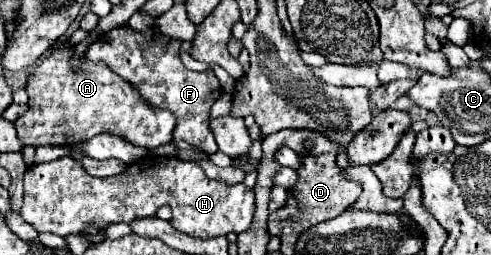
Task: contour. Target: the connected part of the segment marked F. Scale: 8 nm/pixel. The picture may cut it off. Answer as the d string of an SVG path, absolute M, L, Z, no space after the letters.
M125 25L101 35L87 49L87 57L93 61L105 61L111 71L129 81L149 105L171 111L177 117L173 131L175 141L187 141L189 145L201 147L207 155L211 155L217 151L217 143L209 127L209 109L219 99L221 85L213 71L189 71L179 59L179 45L179 39L165 37L155 27L147 29L145 33L137 33Z

